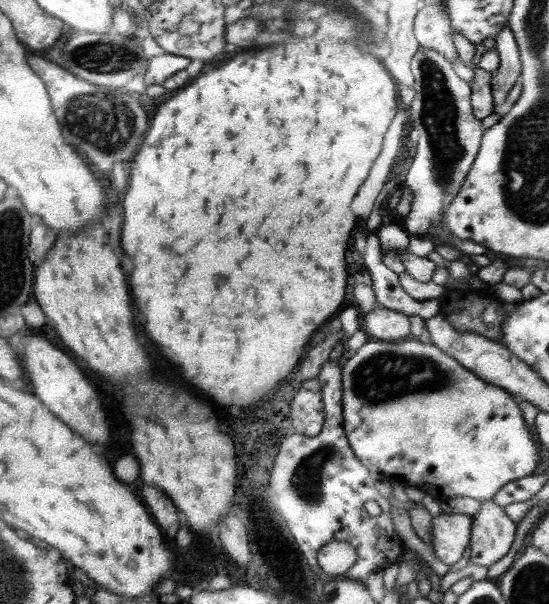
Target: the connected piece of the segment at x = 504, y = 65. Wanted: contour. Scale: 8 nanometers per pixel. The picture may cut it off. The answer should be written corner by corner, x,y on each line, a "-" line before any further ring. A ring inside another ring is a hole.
509,25
500,30
495,37
495,50
499,55
499,66
492,73
491,86
494,101
493,112
498,113
498,108
506,102
510,90
521,77
521,59
518,44

